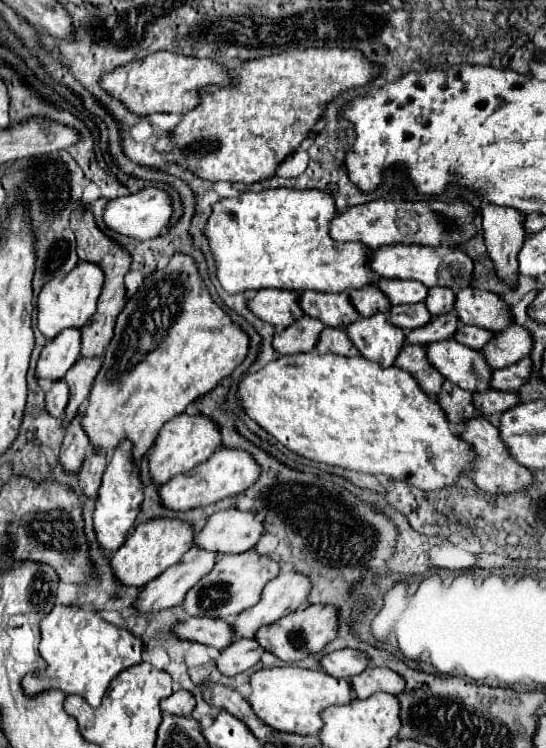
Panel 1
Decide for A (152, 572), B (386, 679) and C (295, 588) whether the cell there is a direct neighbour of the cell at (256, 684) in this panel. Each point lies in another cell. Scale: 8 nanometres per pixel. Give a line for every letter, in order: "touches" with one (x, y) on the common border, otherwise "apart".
A: apart
B: touches (350, 688)
C: apart

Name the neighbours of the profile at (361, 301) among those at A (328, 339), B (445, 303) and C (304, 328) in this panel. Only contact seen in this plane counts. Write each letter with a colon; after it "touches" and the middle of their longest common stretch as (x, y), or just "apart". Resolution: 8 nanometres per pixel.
A: apart
B: apart
C: apart

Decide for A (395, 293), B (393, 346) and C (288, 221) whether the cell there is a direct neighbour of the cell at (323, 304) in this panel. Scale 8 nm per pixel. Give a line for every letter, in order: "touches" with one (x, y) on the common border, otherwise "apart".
A: apart
B: touches (353, 321)
C: touches (334, 291)

